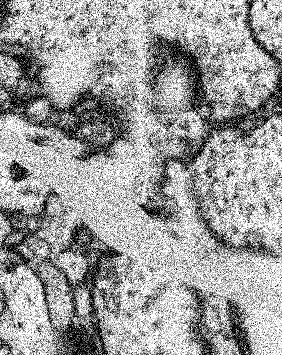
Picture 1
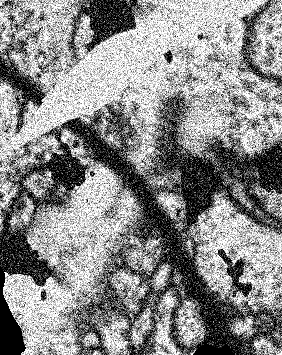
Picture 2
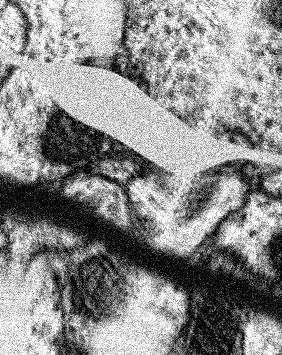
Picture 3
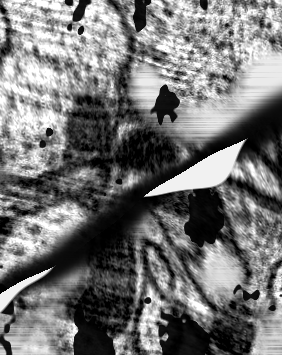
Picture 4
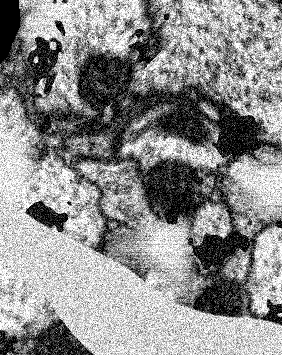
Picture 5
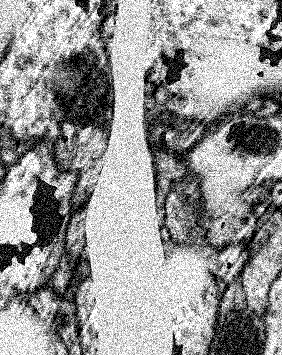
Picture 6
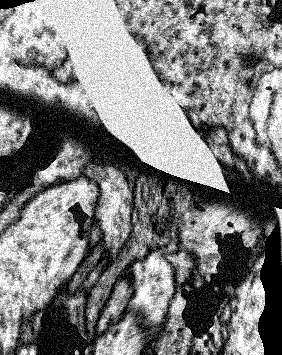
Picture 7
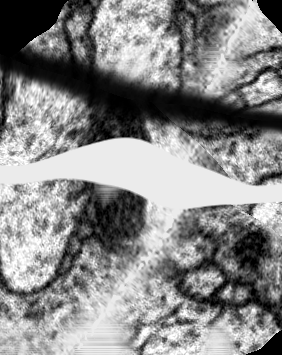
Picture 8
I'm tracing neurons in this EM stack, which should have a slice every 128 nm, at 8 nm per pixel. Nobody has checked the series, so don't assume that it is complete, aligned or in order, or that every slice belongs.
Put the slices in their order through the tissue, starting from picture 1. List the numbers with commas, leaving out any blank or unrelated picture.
1, 6, 3, 5, 4, 2, 8, 7

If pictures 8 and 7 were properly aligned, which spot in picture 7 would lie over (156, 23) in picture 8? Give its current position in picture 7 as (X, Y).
(21, 285)

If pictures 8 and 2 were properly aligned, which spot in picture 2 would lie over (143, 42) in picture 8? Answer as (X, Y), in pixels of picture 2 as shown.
(256, 285)

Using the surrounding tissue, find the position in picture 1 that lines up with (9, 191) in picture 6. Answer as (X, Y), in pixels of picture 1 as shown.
(276, 153)

